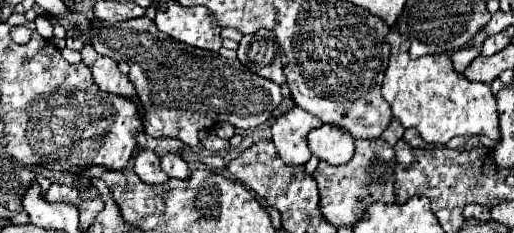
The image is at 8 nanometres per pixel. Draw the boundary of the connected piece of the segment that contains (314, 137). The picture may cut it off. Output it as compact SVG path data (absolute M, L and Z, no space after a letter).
M323 125L309 133L307 137L309 151L319 157L321 161L327 161L329 165L343 165L353 157L353 139L347 133L341 133L337 127Z

